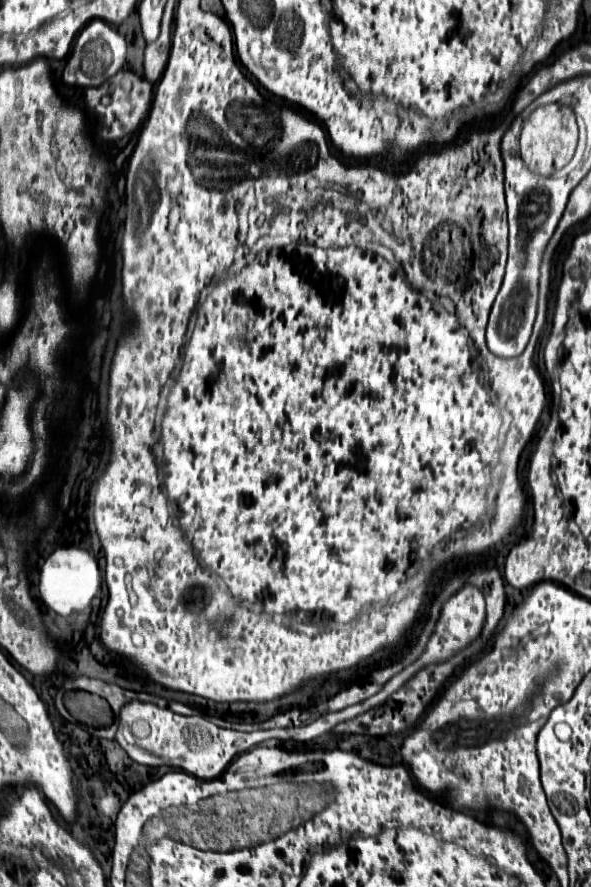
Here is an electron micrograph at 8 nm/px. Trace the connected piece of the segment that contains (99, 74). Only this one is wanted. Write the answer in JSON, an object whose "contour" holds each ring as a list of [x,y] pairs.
{"contour":[[[93,20],[81,30],[81,34],[77,36],[77,40],[73,44],[71,56],[63,70],[63,82],[71,84],[71,86],[81,86],[81,88],[99,86],[123,68],[125,54],[127,54],[125,38],[117,30],[113,30],[107,22]]]}

